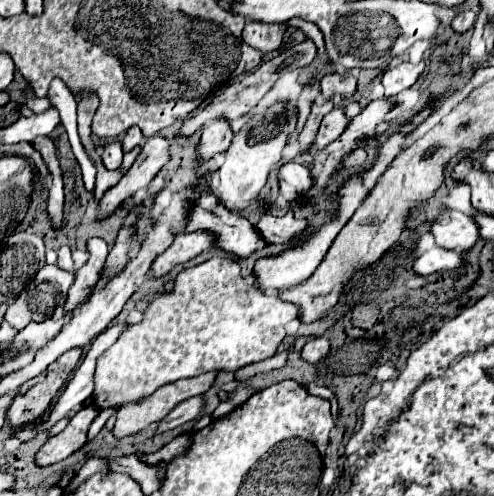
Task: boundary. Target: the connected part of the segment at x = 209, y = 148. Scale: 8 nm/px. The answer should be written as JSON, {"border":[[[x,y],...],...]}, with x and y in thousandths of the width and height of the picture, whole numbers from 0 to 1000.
{"border":[[[433,242],[429,250],[417,250],[409,262],[409,274],[397,294],[397,331],[409,331],[425,323],[441,306],[457,306],[470,282],[470,262],[457,242]]]}

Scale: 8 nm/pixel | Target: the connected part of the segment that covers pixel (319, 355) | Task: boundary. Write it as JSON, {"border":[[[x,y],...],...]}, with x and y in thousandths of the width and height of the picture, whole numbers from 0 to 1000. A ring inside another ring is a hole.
{"border":[[[644,677],[628,690],[619,690],[619,698],[611,702],[611,722],[628,734],[644,734],[660,714],[668,710],[668,694],[656,677]]]}

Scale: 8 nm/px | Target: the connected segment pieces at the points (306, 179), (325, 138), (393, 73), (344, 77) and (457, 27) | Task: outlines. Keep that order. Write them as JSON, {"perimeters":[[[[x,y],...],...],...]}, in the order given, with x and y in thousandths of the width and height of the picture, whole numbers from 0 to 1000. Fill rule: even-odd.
{"perimeters":[[[[579,327],[567,335],[559,359],[563,359],[567,391],[591,411],[591,419],[615,415],[615,411],[599,411],[599,399],[607,399],[607,391],[632,371],[623,339],[603,327]]],[[[676,218],[672,226],[664,226],[664,230],[652,238],[652,250],[648,250],[648,258],[644,258],[644,270],[640,270],[640,278],[636,278],[636,290],[632,290],[623,302],[632,302],[632,298],[656,298],[664,286],[680,282],[680,278],[696,266],[700,250],[704,250],[704,238],[696,234],[692,222]]],[[[814,125],[802,137],[781,141],[777,153],[773,153],[773,169],[777,169],[777,181],[781,181],[781,198],[802,194],[806,185],[830,177],[846,161],[846,153],[858,145],[858,133],[862,133],[858,125],[850,125],[850,129]]],[[[660,149],[648,165],[656,198],[713,194],[721,177],[721,157],[713,149]]],[[[939,20],[939,24],[927,24],[915,40],[915,60],[919,65],[943,65],[955,48],[964,44],[964,24],[960,20]]]]}

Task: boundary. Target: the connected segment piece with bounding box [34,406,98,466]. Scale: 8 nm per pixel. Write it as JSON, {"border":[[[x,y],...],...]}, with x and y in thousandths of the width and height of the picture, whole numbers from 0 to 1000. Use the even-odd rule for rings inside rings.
{"border":[[[170,819],[166,827],[158,827],[138,859],[105,879],[69,919],[69,931],[77,940],[101,940],[109,931],[121,931],[130,923],[138,923],[142,915],[150,915],[154,907],[162,907],[174,891],[174,871],[178,871],[178,859],[182,851],[198,839],[198,827],[190,819]]]}

